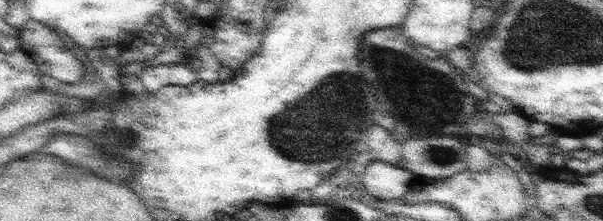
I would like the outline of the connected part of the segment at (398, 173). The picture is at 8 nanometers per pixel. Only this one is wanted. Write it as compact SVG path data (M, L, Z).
M375 160L367 166L362 182L375 197L382 200L403 200L414 179L414 173L403 166Z

